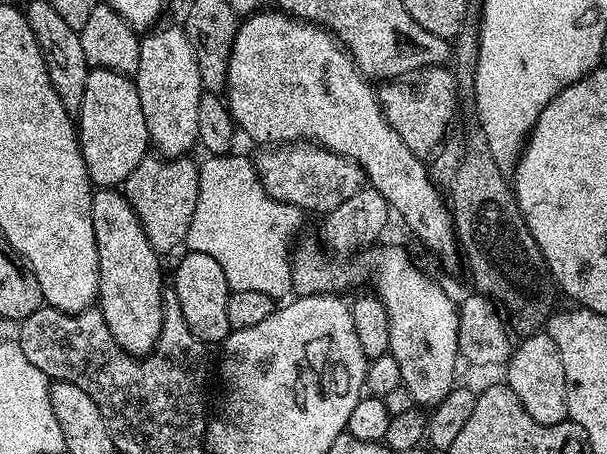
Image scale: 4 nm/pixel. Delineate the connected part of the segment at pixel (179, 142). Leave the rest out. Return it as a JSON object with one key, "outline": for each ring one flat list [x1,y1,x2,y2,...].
{"outline":[[179,25,168,26,165,30,153,29,145,33,140,40,140,55,138,56,138,72,134,81,138,88,138,100,142,100,142,116,146,116,148,140,156,146,161,155,178,158,189,153,188,149,197,145,198,106,202,95,200,77,198,76,198,60,194,60,194,48,190,39,184,35]]}

